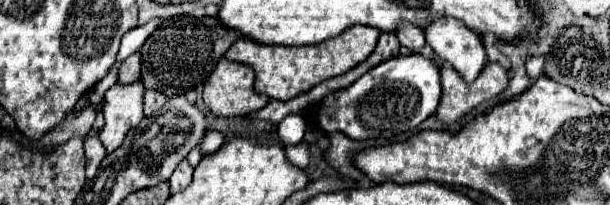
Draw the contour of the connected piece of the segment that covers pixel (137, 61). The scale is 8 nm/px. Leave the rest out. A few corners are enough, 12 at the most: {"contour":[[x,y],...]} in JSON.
{"contour":[[131,54],[119,68],[119,82],[141,78],[141,54]]}

